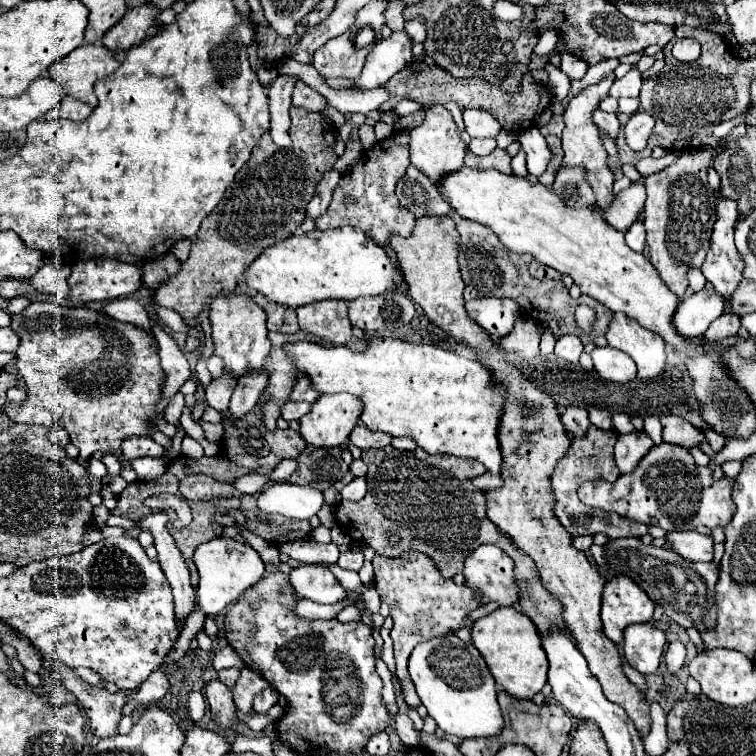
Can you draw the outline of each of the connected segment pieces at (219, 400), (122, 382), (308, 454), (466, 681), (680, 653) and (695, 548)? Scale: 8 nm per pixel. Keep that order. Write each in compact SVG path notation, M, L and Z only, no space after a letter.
M224 371L222 377L212 379L210 385L206 387L208 405L218 411L226 411L234 387L236 387L236 377L232 377L232 373L228 373L228 371Z
M36 301L36 303L30 303L22 313L16 313L12 315L12 323L10 323L10 329L18 333L20 337L20 347L18 347L18 353L16 353L16 369L18 369L18 375L22 377L28 393L26 393L26 399L22 401L22 405L16 405L16 403L8 403L6 405L6 415L16 421L16 423L30 423L30 425L44 425L44 427L52 427L54 423L64 427L68 433L70 433L70 439L72 443L80 449L80 459L82 461L88 461L92 457L94 451L112 451L118 461L122 461L122 451L120 451L120 445L124 441L124 437L130 437L130 435L146 435L146 419L154 419L154 425L158 431L162 431L164 435L168 437L174 437L178 427L176 425L170 425L164 421L164 417L160 417L156 413L156 403L160 399L160 385L164 383L164 371L160 367L160 359L158 359L158 349L156 349L156 343L154 343L154 337L146 331L142 331L140 327L134 327L130 323L122 323L122 321L116 321L112 317L108 317L104 311L96 311L96 309L88 309L88 307L64 307L64 305L56 305L56 303L48 303L48 301Z
M306 445L306 449L296 459L298 467L290 481L300 485L310 485L314 489L328 489L348 473L348 465L342 461L342 449L322 449Z
M448 635L416 645L410 655L410 679L428 715L444 733L460 739L500 735L504 721L496 701L496 681L472 643Z
M672 641L672 643L668 645L668 649L666 649L666 655L664 655L668 671L670 671L670 673L680 671L680 667L684 665L684 657L686 657L684 645L682 645L680 641Z
M670 531L664 539L674 553L690 561L710 561L714 555L714 541L708 535L700 535L698 531Z

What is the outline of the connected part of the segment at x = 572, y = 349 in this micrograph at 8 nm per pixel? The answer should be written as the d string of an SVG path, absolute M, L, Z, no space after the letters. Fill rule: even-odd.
M564 335L564 337L560 337L558 341L556 341L556 347L554 347L554 353L558 355L558 357L562 357L562 359L566 359L568 363L578 363L578 359L580 359L580 355L582 355L582 349L584 349L584 345L582 345L582 341L578 339L578 335Z

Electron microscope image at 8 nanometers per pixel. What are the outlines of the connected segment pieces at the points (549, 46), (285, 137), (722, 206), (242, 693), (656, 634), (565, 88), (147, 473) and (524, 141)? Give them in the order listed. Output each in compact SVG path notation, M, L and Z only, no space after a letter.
M548 27L548 29L540 35L540 41L538 41L538 45L534 47L534 53L536 53L536 55L546 55L546 53L550 53L550 51L554 49L556 41L558 41L558 33L556 33L552 27Z
M278 75L270 85L270 137L278 147L288 147L290 135L290 99L298 77Z
M718 195L716 215L718 215L718 221L714 225L714 231L712 231L712 247L710 247L708 255L706 255L706 261L702 263L702 273L718 293L732 295L732 291L736 291L738 283L742 281L742 267L744 267L744 263L738 257L738 251L734 247L734 225L740 219L740 215L738 215L736 203L730 201L730 199L720 199L720 195Z
M244 667L242 669L242 675L240 675L240 681L238 685L232 689L234 693L234 703L238 707L238 711L248 717L252 713L252 701L256 697L256 693L260 693L260 689L266 689L268 687L268 681L262 679L262 675L254 673L250 667Z
M652 623L628 625L624 629L624 655L626 661L642 675L654 673L660 665L666 635Z
M552 63L546 65L546 71L548 71L553 101L556 101L556 96L558 101L562 101L568 95L568 91L570 91L570 79Z
M140 457L132 461L132 469L138 473L138 479L152 481L166 471L168 463L164 457Z
M530 127L518 135L518 141L522 149L526 151L528 173L540 177L546 171L548 161L550 161L550 151L548 151L544 135L538 131L538 127Z

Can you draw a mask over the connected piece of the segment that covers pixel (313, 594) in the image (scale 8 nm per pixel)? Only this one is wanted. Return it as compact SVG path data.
M302 563L290 571L290 583L300 597L316 603L336 605L348 599L348 591L340 585L340 581L330 573L326 565Z

